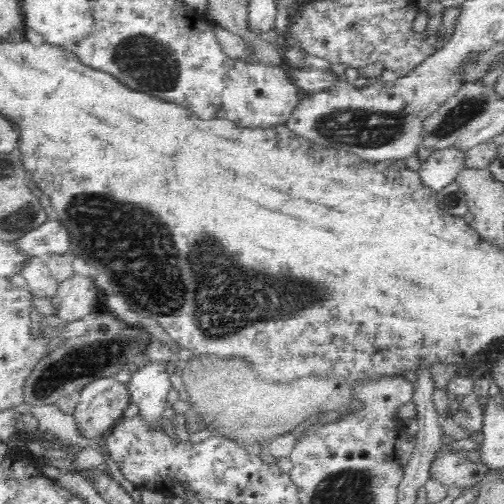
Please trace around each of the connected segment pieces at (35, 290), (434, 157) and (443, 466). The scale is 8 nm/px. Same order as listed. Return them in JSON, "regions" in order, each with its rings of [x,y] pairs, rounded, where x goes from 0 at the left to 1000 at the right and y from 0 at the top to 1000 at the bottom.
{"regions":[[[[62,510],[52,520],[52,532],[40,544],[50,552],[52,567],[65,585],[97,597],[111,591],[119,560],[107,552],[99,534],[89,528],[83,510]]],[[[903,294],[859,302],[831,335],[837,365],[865,383],[897,365],[903,349],[923,331],[923,304]]],[[[889,885],[865,901],[855,927],[855,944],[871,956],[893,962],[893,968],[929,968],[958,954],[970,935],[927,899],[897,901]]]]}

